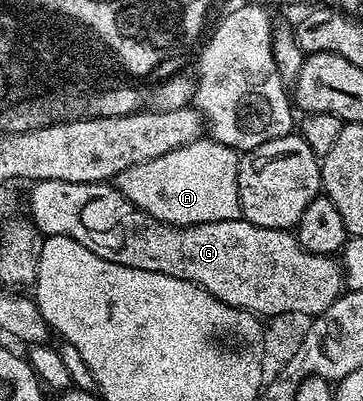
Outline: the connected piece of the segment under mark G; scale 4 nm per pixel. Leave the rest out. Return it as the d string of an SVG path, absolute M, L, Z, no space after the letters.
M46 180L35 183L28 194L27 213L41 235L57 234L78 240L82 248L90 248L94 256L138 268L146 272L162 272L198 284L208 294L239 310L249 310L257 316L296 313L315 316L326 312L345 289L344 271L335 257L306 252L292 230L262 228L240 218L225 222L207 222L197 226L172 226L150 216L135 206L115 185L103 182L67 182Z

